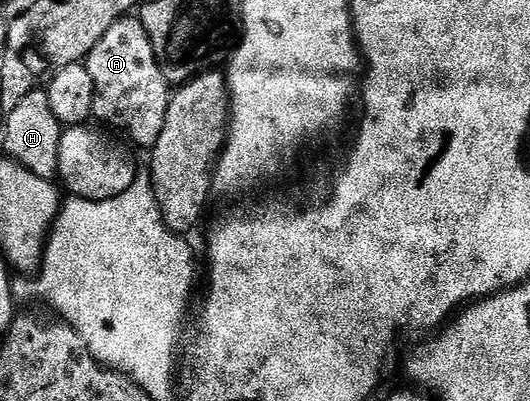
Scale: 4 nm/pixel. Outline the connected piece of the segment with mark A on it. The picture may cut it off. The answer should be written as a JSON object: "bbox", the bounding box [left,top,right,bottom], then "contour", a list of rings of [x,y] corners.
{"bbox":[84,17,172,148],"contour":[[[123,17],[116,21],[116,25],[112,25],[100,41],[96,41],[84,62],[94,86],[93,118],[99,119],[99,124],[121,133],[135,148],[154,148],[164,129],[164,117],[168,117],[172,85],[156,61],[152,41],[141,18]]]}

